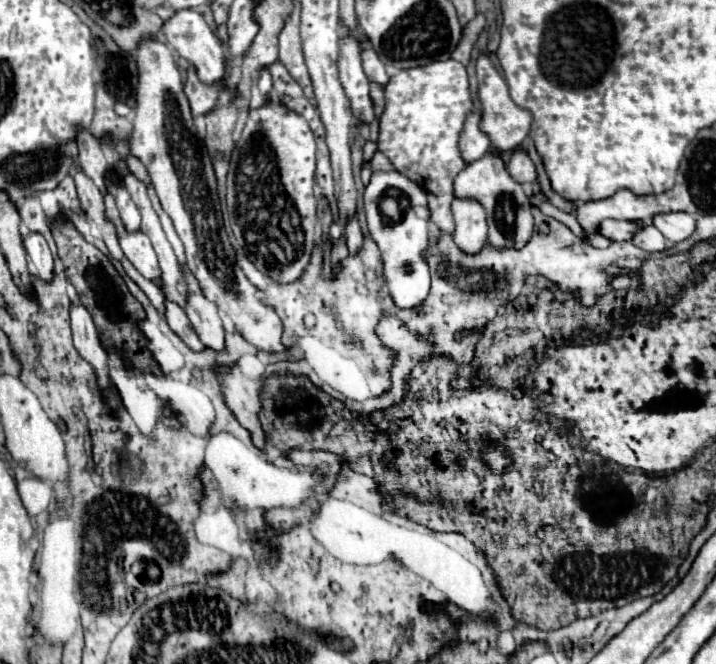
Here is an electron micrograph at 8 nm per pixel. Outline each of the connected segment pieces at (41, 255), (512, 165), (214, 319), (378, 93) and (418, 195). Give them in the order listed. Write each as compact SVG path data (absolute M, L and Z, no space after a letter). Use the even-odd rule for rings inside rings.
M27 232L23 238L23 248L29 256L31 274L43 280L53 278L53 256L45 242L45 238L39 232Z
M517 148L507 164L507 170L511 172L511 176L515 176L515 180L519 182L535 182L535 166L531 162L531 158L527 156L525 150Z
M181 264L181 270L187 286L185 314L189 316L199 340L203 340L207 348L223 350L223 320L217 312L217 306L211 300L207 300L191 268L187 264Z
M371 82L371 98L375 100L375 114L383 112L383 88L377 82Z
M373 172L369 184L365 186L365 214L369 224L369 234L377 242L383 264L385 282L391 290L393 302L399 308L415 308L429 294L429 268L423 264L423 252L429 246L427 222L429 208L425 192L399 172Z

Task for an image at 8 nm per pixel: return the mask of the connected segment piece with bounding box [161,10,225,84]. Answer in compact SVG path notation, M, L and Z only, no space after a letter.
M195 10L175 12L175 16L171 16L163 22L161 32L163 32L167 44L171 48L175 48L183 58L187 58L197 68L197 74L203 82L211 84L211 82L215 82L223 76L223 70L225 70L223 46L221 46L221 42L217 40L217 36L213 34L213 30L209 28L209 24L205 22L205 18L199 12L195 12Z

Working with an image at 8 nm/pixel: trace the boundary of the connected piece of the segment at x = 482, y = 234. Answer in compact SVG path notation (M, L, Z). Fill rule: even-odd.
M455 198L453 216L455 244L463 252L479 252L479 248L487 242L487 214L483 204L475 198Z

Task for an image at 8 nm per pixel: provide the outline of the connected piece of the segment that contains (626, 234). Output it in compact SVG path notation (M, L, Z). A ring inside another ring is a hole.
M603 220L597 232L611 242L621 242L621 240L631 240L631 236L637 232L637 224L625 220Z

